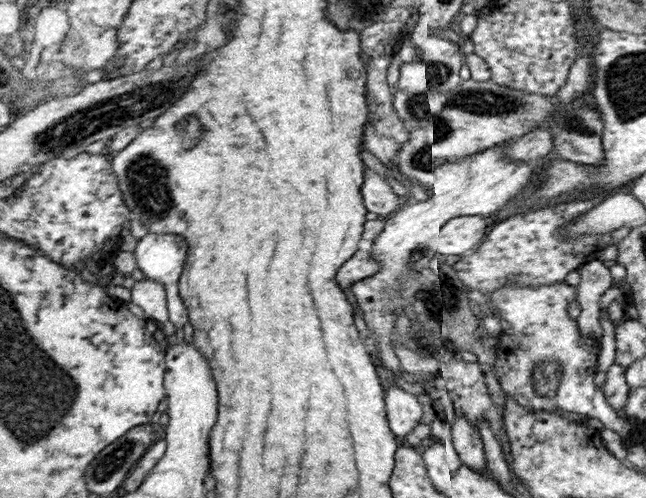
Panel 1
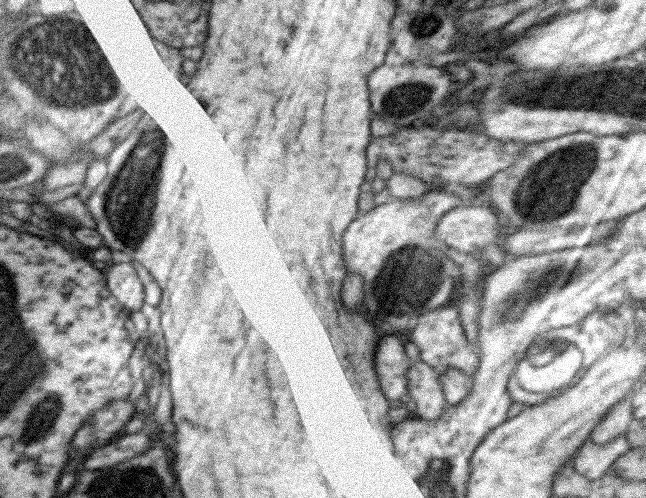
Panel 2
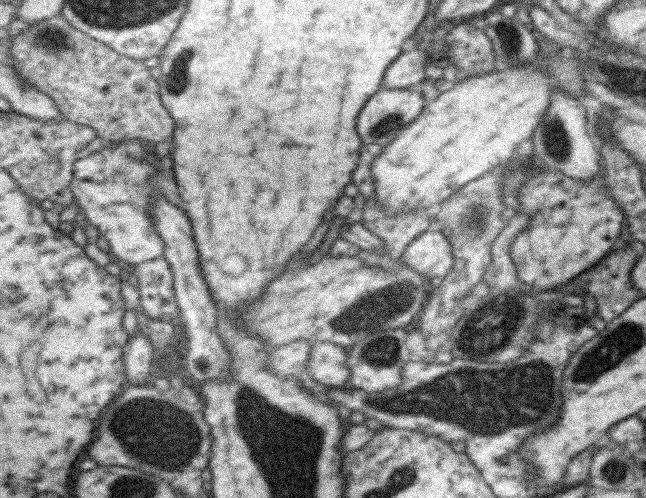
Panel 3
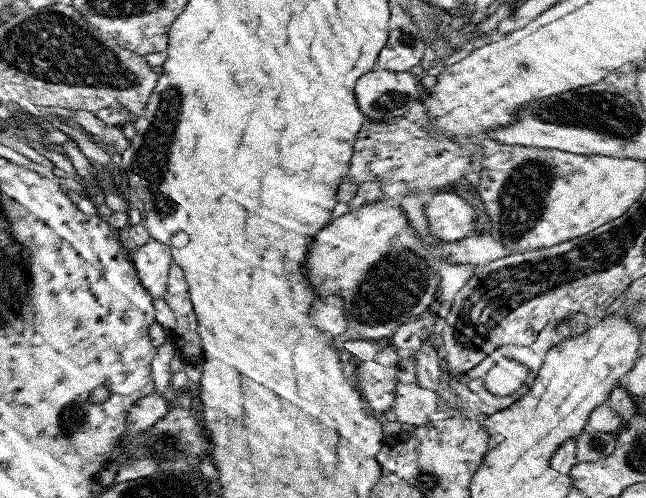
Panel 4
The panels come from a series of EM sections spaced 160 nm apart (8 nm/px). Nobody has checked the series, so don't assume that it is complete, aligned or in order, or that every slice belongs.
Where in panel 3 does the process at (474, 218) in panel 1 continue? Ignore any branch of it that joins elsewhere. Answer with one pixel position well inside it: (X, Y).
(430, 254)

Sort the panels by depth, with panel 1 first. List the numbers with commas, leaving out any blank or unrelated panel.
1, 2, 4, 3

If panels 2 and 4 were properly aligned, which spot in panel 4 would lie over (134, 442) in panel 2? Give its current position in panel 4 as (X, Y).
(170, 444)

